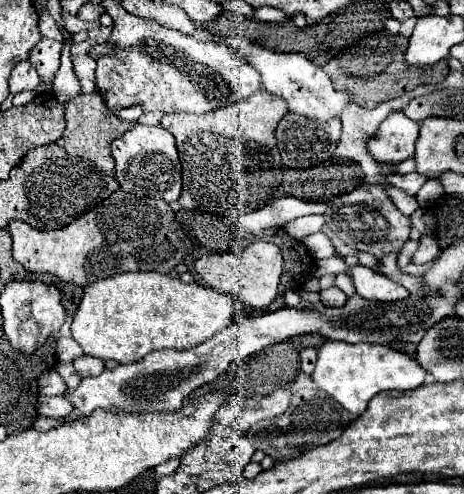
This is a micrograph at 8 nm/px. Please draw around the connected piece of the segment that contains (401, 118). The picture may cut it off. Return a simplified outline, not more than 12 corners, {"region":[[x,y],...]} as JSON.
{"region":[[391,112],[369,140],[377,162],[413,156],[419,124]]}

